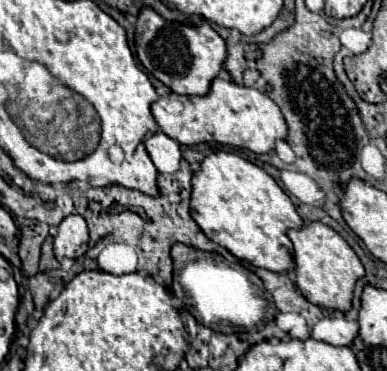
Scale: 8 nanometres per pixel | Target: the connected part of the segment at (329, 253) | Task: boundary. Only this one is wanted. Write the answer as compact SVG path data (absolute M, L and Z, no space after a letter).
M315 221L301 229L289 229L287 237L293 243L293 261L295 261L295 285L301 295L319 307L347 311L353 299L353 287L357 279L365 275L365 269L355 255L355 251L347 245L347 241L333 231L331 227Z

